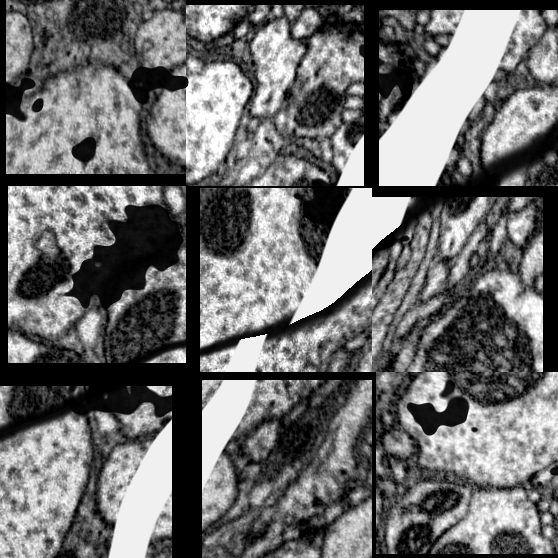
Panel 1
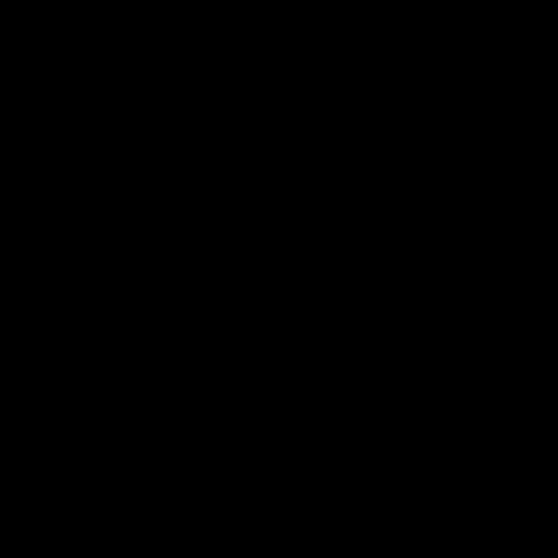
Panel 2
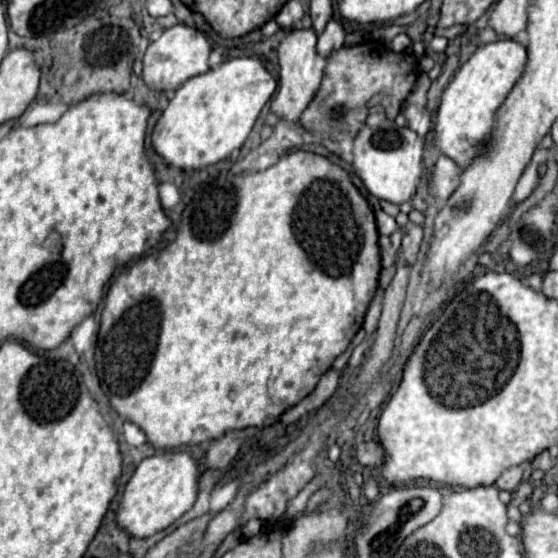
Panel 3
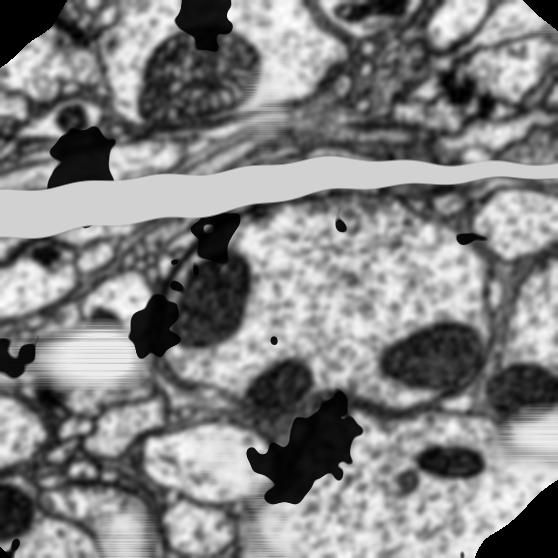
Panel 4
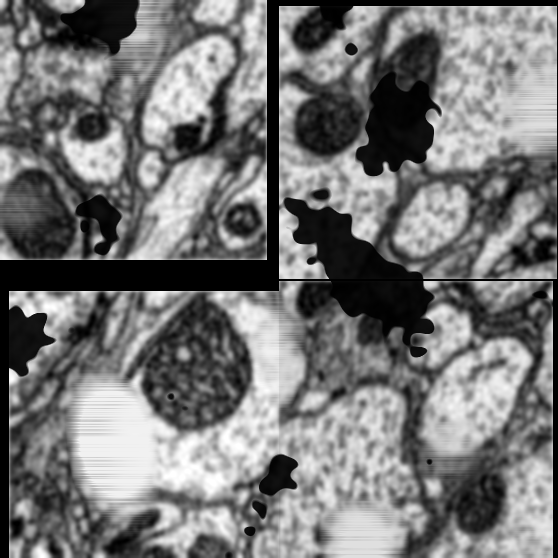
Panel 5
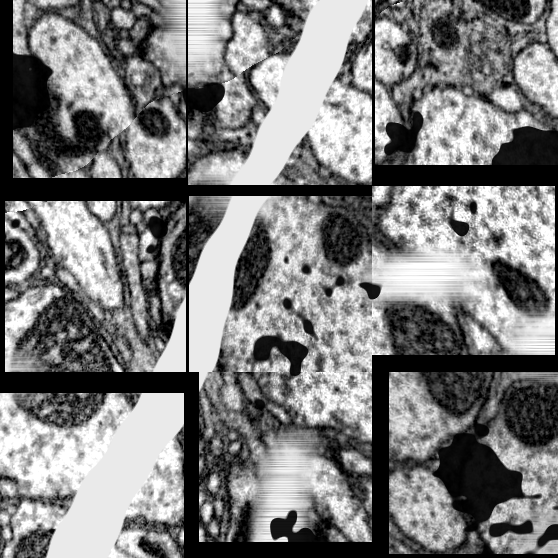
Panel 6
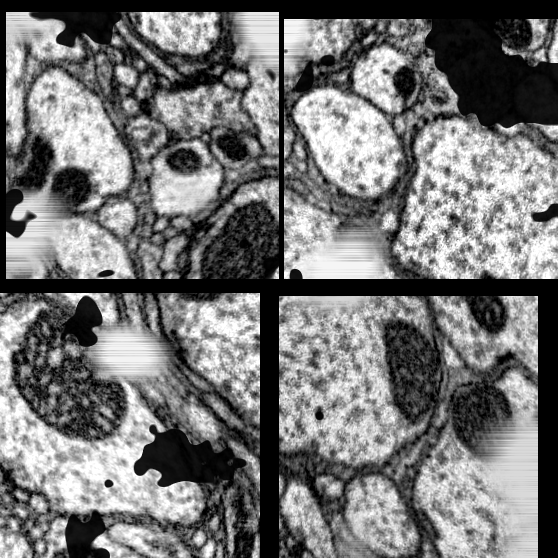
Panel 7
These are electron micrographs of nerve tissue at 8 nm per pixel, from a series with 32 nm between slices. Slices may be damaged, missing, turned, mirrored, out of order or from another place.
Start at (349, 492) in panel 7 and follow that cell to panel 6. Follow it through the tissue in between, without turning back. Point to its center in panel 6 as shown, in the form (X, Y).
(418, 501)

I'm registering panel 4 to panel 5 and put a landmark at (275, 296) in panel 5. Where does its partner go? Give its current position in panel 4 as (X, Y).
(95, 81)

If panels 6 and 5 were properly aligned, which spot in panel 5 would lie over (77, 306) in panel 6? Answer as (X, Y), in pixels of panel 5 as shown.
(188, 311)

